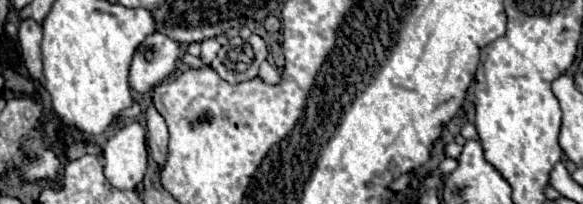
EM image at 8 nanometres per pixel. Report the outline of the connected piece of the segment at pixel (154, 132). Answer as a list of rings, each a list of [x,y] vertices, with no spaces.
[[[148,106],[144,110],[144,120],[146,120],[146,138],[148,138],[150,154],[158,162],[158,166],[164,166],[164,160],[166,160],[166,154],[168,154],[166,122],[154,106]]]

